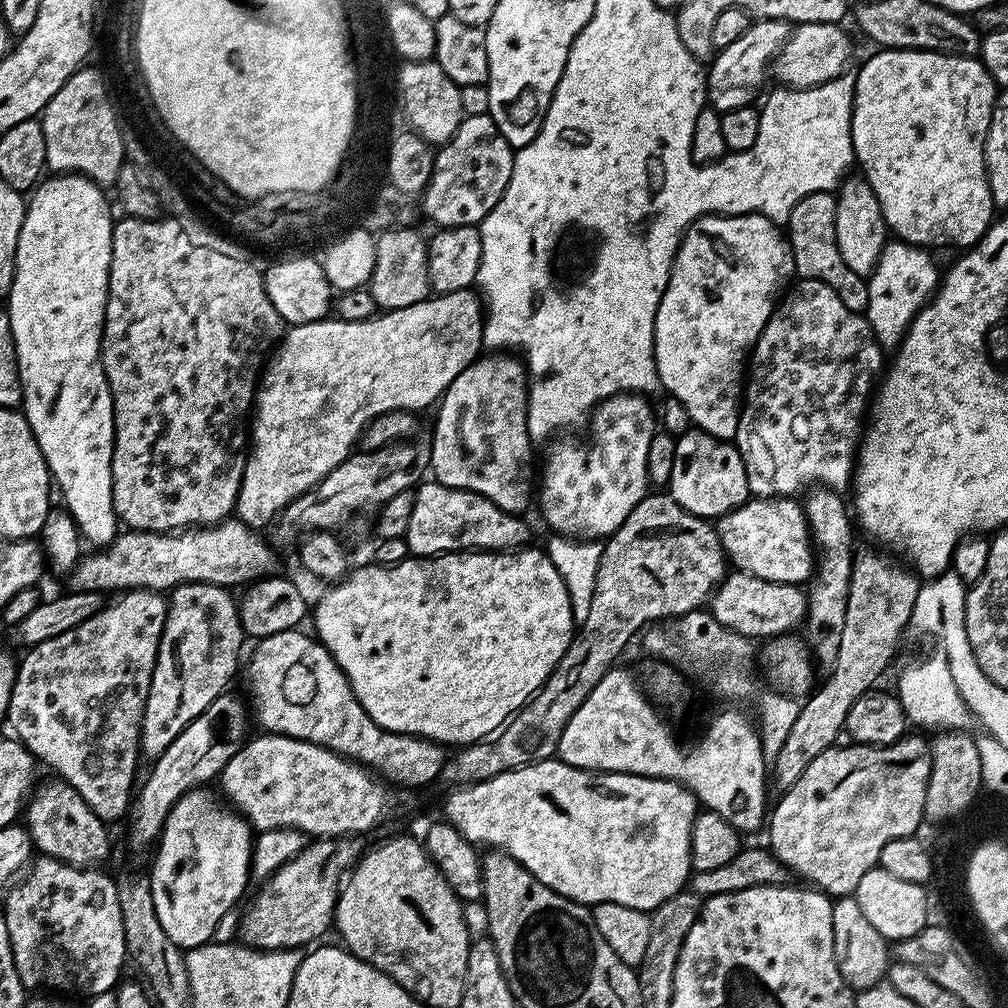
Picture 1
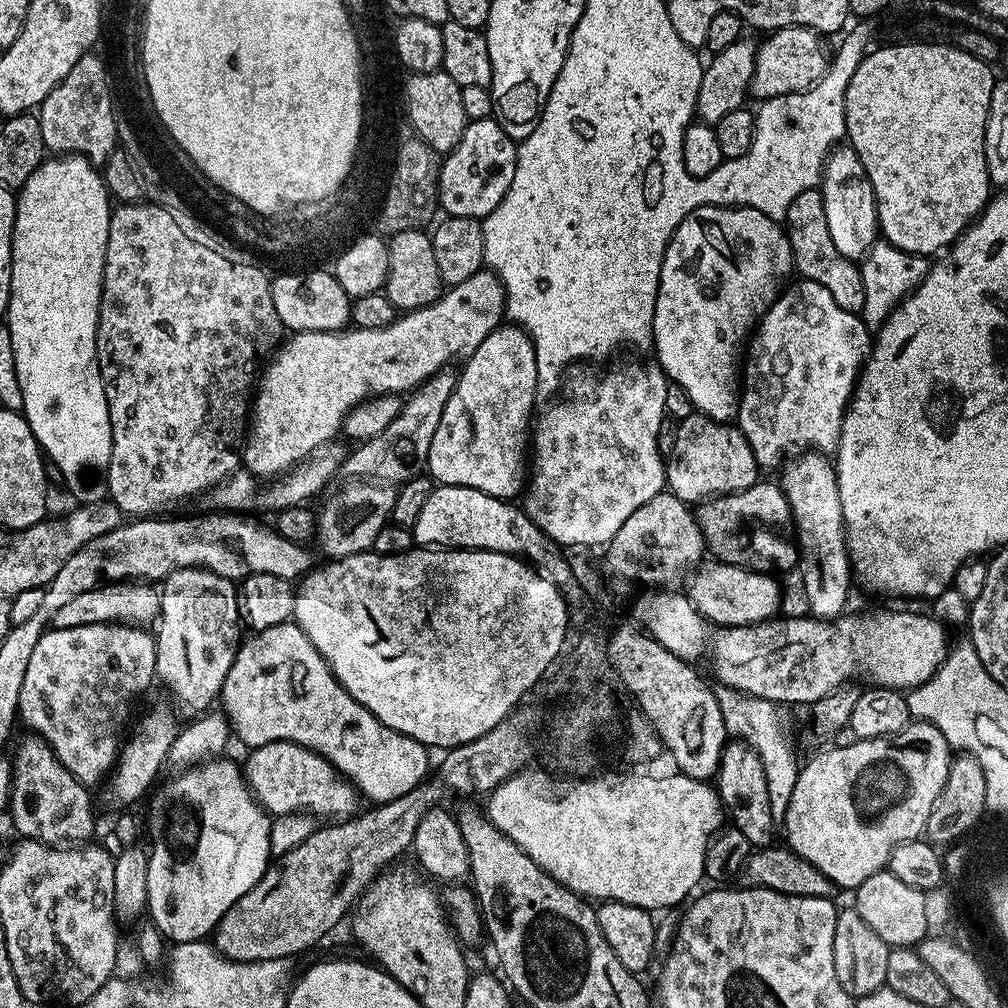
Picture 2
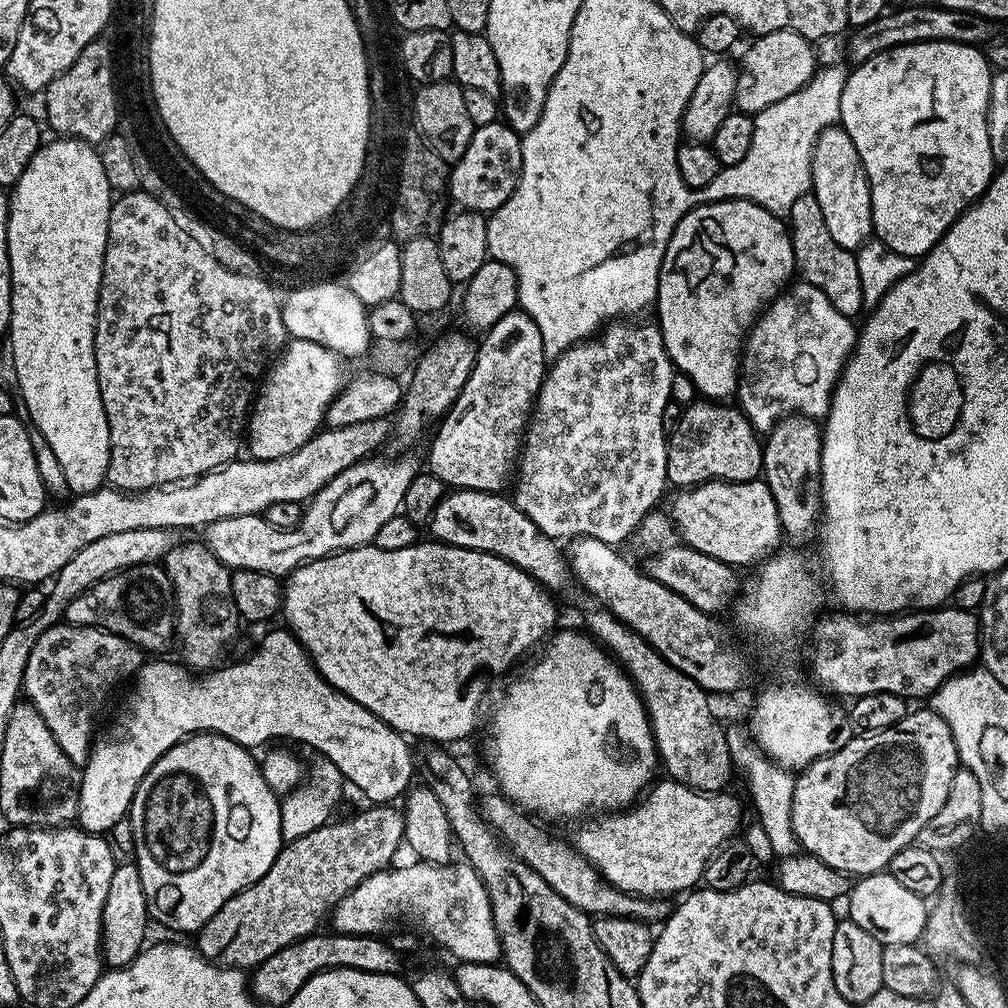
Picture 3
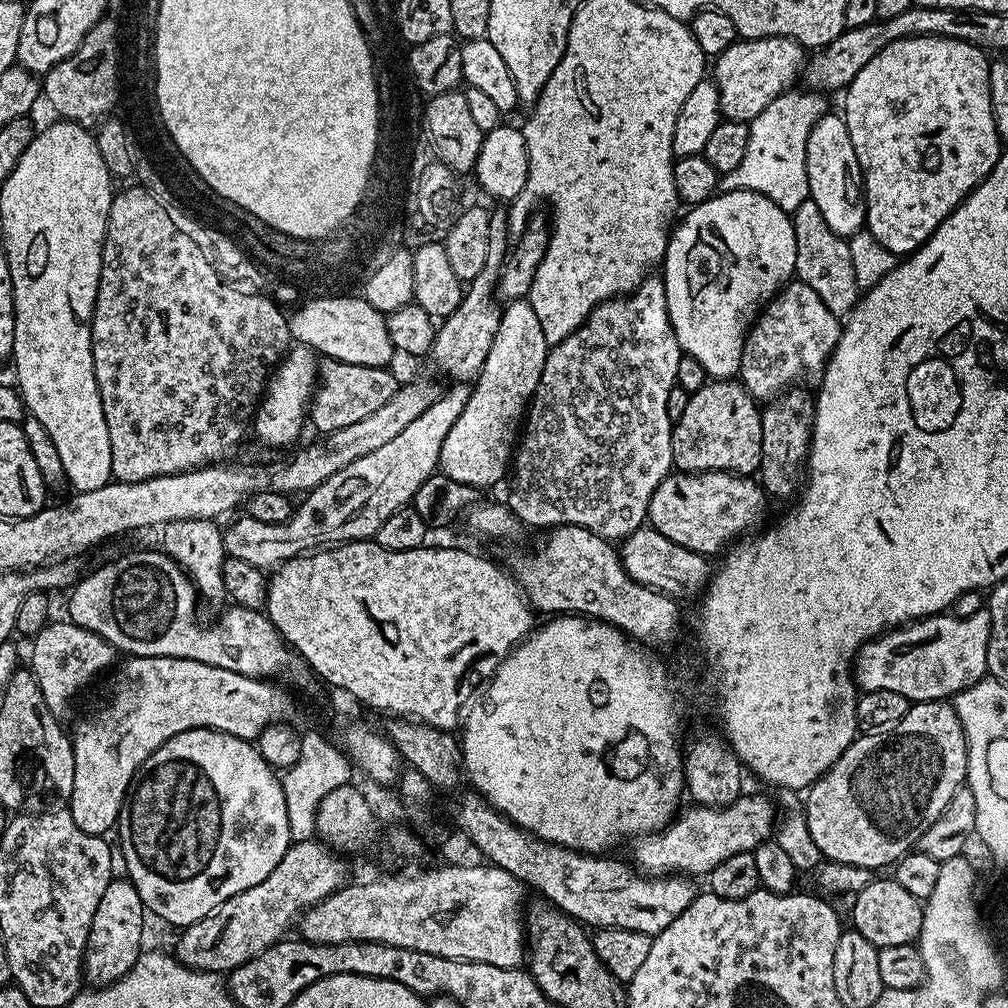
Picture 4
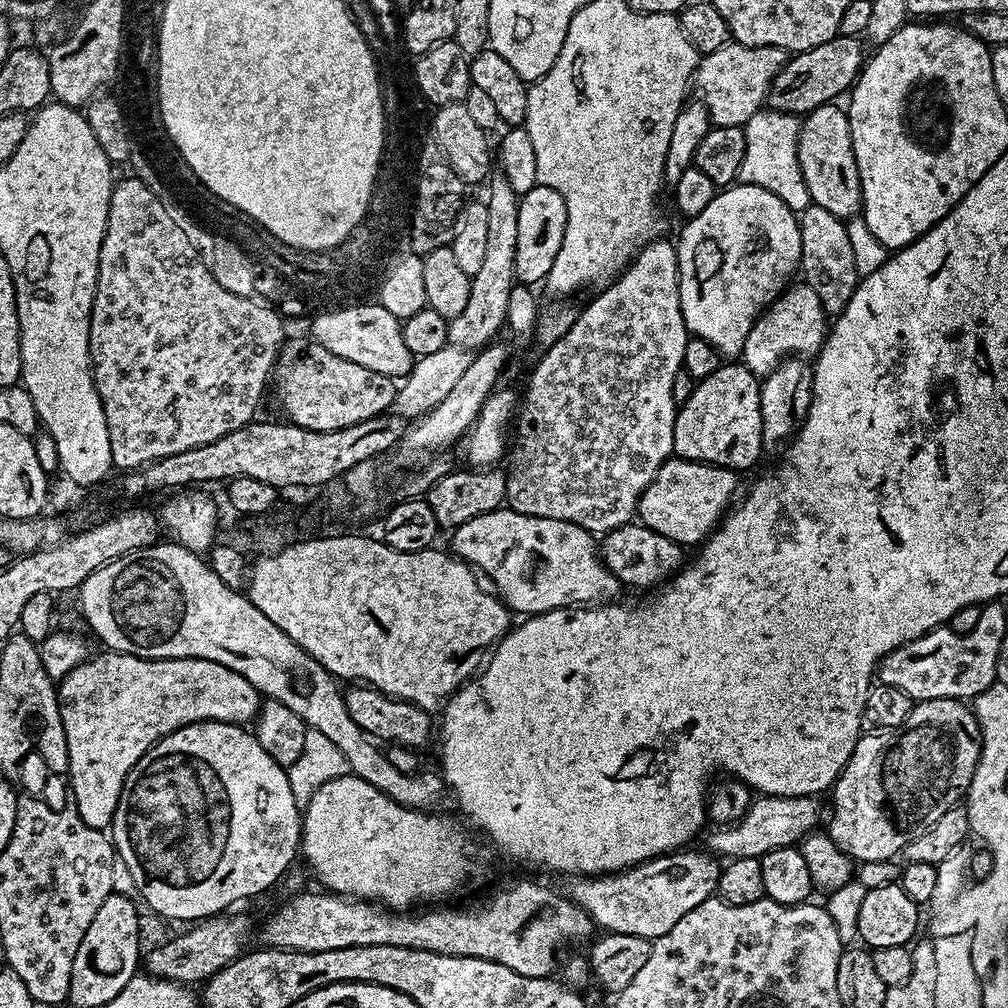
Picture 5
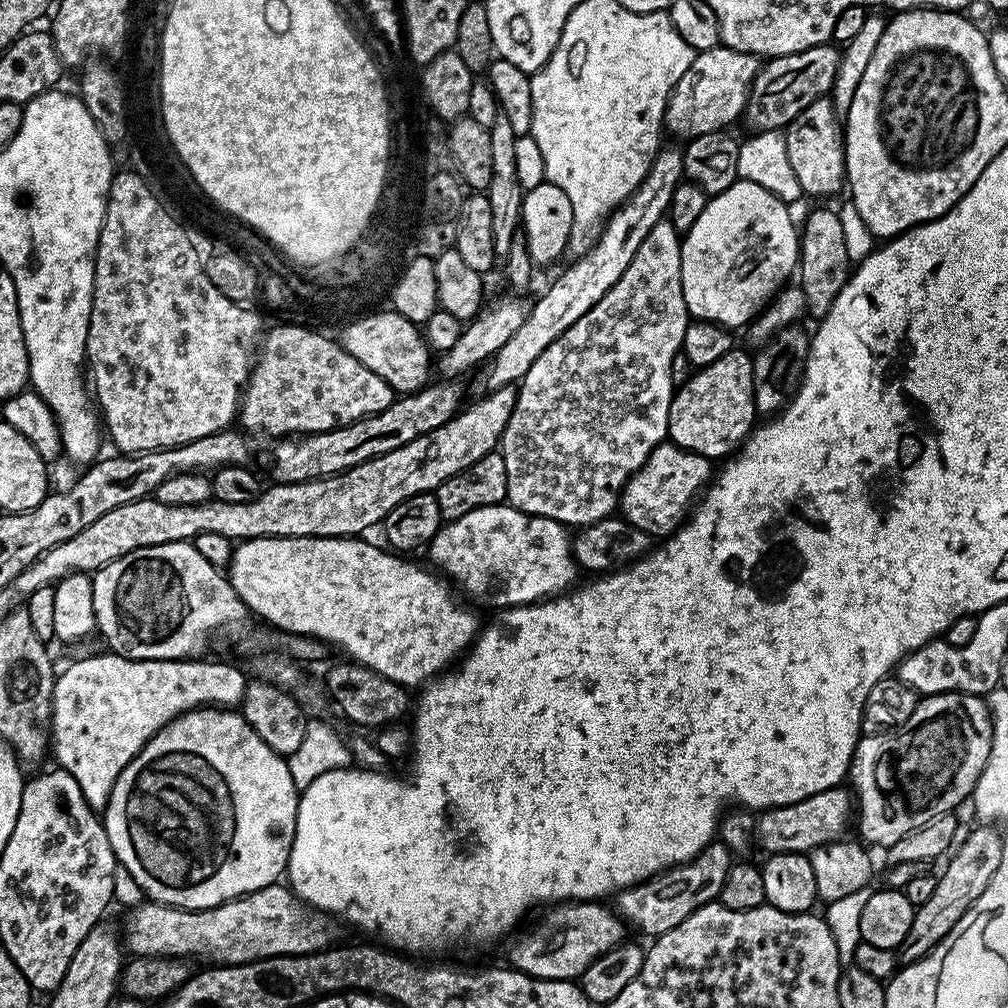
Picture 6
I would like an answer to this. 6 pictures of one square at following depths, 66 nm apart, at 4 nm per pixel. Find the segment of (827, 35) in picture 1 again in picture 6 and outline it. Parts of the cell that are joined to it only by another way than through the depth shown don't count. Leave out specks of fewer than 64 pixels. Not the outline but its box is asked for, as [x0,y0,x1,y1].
[664,46,761,138]

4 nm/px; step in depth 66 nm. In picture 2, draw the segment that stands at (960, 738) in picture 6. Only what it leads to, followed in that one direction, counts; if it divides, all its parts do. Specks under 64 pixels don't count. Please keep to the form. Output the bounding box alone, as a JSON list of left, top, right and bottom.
[782,719,954,890]

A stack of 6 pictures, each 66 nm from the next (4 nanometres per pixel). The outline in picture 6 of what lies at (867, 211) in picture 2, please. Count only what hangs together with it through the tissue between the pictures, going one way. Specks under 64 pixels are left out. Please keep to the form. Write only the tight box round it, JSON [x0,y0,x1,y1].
[782,99,845,197]

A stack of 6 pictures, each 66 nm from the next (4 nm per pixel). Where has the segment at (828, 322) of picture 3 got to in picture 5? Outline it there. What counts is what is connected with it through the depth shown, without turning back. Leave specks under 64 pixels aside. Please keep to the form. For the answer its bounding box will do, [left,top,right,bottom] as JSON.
[742,283,826,378]

